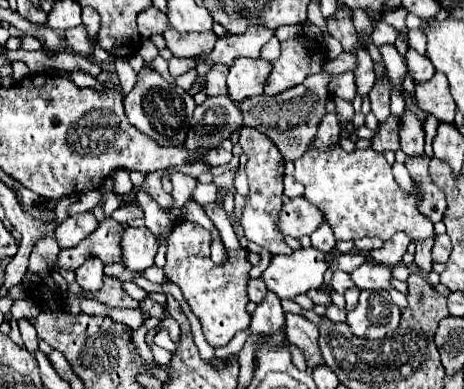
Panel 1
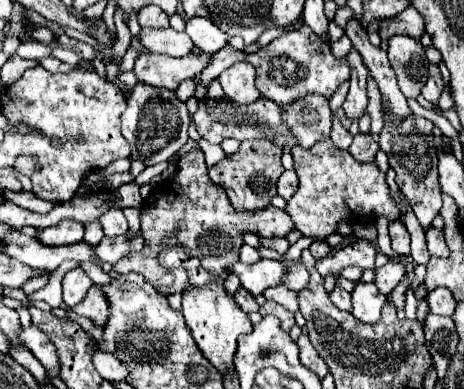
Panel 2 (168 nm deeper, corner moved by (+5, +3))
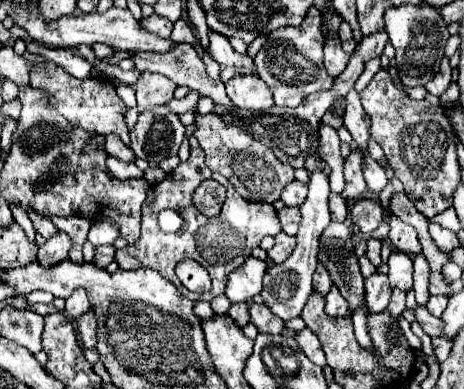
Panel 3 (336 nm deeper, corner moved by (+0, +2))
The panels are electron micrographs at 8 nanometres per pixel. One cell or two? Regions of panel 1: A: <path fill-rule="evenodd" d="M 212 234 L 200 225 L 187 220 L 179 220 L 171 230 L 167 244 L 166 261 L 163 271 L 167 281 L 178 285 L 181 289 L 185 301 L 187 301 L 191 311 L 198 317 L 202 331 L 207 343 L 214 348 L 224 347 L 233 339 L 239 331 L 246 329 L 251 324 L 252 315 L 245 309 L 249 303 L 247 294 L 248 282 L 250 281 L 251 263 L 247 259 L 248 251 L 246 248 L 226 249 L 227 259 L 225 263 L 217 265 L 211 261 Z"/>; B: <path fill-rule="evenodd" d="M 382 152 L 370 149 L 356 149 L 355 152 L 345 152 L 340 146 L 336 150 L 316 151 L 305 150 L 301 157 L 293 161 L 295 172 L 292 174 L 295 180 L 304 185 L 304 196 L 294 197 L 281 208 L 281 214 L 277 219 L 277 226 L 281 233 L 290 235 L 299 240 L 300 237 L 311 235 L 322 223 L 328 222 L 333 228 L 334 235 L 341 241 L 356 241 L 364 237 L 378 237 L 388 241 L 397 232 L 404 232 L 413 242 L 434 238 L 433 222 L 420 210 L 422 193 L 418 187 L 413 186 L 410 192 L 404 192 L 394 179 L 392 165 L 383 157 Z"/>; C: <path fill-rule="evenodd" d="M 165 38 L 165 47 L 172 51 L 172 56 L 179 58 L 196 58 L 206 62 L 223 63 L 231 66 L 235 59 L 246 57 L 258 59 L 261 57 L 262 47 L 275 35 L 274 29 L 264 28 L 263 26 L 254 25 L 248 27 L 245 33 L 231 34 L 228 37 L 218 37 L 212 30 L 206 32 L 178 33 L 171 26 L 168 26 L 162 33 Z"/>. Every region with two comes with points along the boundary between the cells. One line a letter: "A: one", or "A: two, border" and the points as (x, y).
A: one
B: two, border (303, 196), (322, 212), (325, 221)
C: two, border (218, 37), (212, 50), (202, 54), (199, 59)

